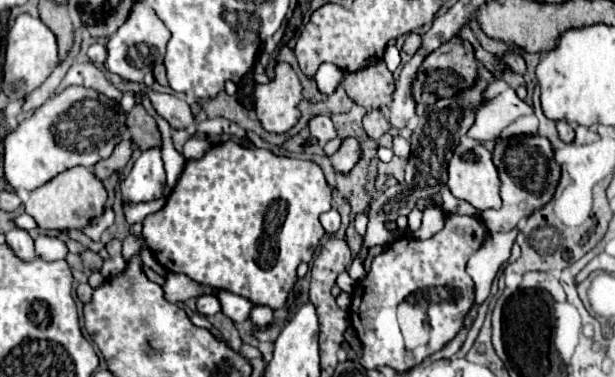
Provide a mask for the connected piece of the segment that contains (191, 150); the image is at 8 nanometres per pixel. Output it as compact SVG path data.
M192 136L192 138L184 144L182 156L184 156L186 160L198 160L198 158L202 158L202 156L206 154L208 148L210 148L210 144L208 144L206 138L196 138L196 136Z

